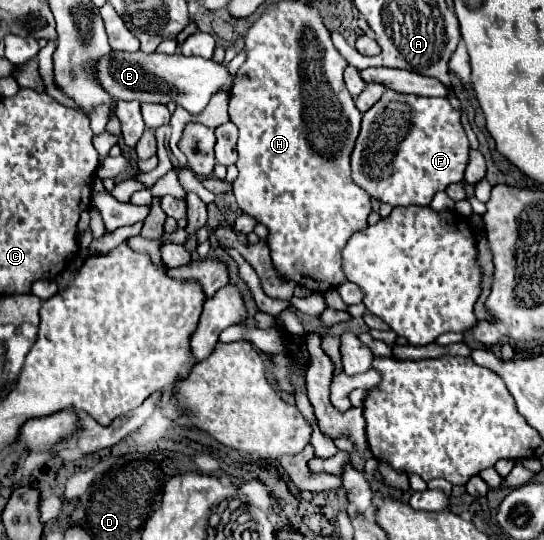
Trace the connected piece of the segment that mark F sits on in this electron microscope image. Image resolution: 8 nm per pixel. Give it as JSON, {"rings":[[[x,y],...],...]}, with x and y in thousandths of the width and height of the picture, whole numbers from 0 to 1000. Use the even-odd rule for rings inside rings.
{"rings":[[[710,167],[702,181],[665,215],[665,241],[647,278],[647,330],[699,374],[713,374],[721,381],[787,381],[805,352],[820,352],[824,341],[853,330],[860,278],[864,270],[846,230],[846,207],[835,204],[820,181],[750,178]]]}

